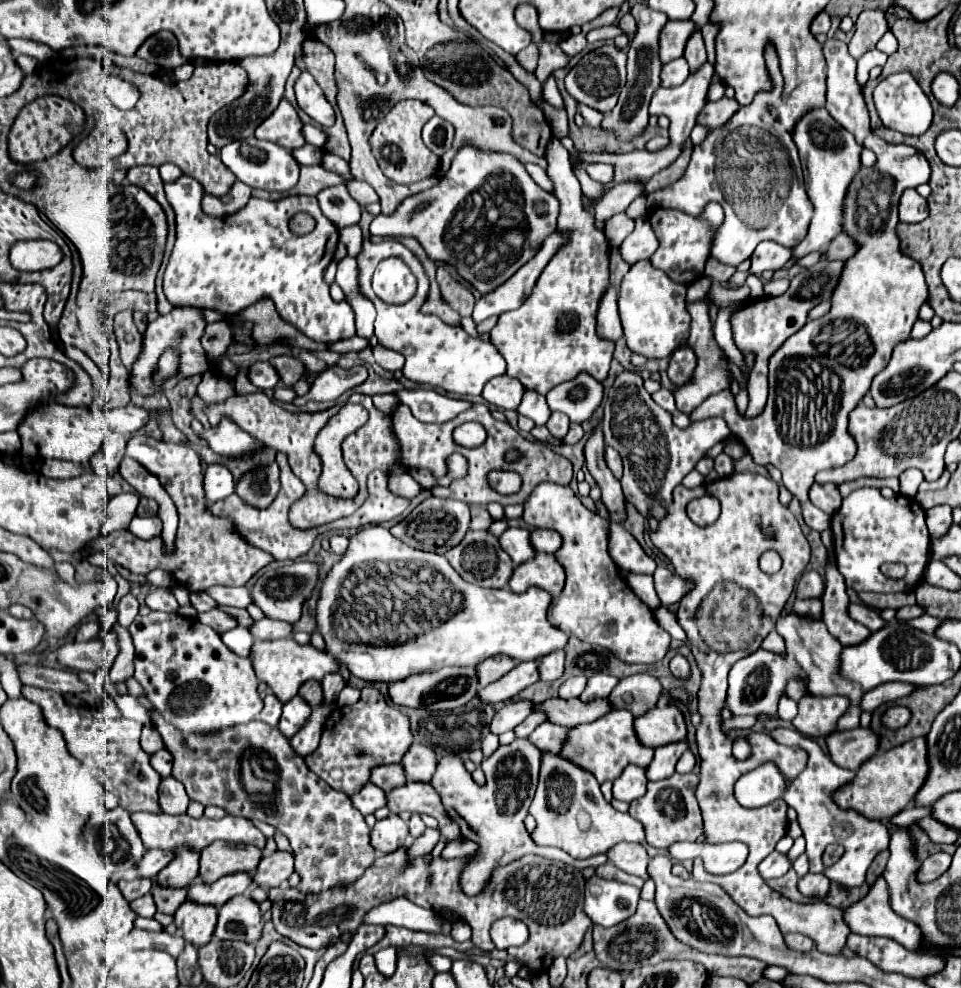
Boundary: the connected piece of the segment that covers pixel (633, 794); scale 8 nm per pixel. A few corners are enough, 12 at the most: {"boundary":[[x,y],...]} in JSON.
{"boundary":[[626,767],[614,799],[632,803],[646,793],[642,767]]}

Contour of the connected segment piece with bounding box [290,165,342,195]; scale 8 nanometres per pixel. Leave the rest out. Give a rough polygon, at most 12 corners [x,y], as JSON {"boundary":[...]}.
{"boundary":[[316,165],[300,167],[300,181],[290,195],[318,195],[340,185],[342,177]]}

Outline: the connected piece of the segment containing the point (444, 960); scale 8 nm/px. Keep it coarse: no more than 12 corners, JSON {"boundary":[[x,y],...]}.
{"boundary":[[438,953],[426,955],[434,971],[448,971],[448,957]]}

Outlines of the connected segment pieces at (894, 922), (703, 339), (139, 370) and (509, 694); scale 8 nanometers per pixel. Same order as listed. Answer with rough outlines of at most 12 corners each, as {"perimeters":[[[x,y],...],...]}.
{"perimeters":[[[882,875],[844,909],[852,933],[920,951],[922,933],[894,915]],[[706,301],[688,303],[688,345],[698,367],[688,387],[674,391],[690,413],[706,395],[730,385],[724,351],[712,337]],[[174,307],[148,323],[130,385],[156,393],[152,371],[166,347],[178,347],[180,371],[162,391],[208,369],[200,309]],[[536,661],[518,663],[476,693],[482,703],[504,703],[538,681]]]}

